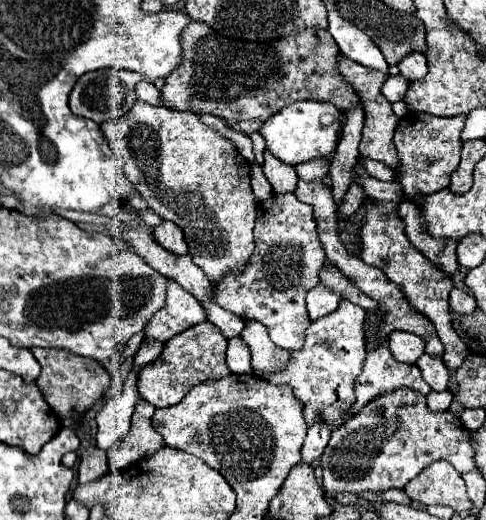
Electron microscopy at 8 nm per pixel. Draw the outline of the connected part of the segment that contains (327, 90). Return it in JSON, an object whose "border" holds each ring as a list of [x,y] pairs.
{"border":[[[191,19],[189,27],[181,33],[181,47],[183,57],[181,65],[167,77],[161,101],[169,109],[177,111],[193,111],[193,113],[211,113],[221,119],[227,119],[229,123],[237,123],[243,119],[259,119],[265,121],[273,117],[281,107],[287,107],[301,99],[313,99],[313,101],[329,101],[341,111],[347,111],[357,103],[357,93],[353,93],[353,87],[341,77],[339,73],[339,47],[333,43],[333,37],[327,29],[303,29],[295,31],[291,35],[279,37],[275,41],[259,43],[259,41],[235,41],[229,39],[215,29],[211,29],[203,21]]]}

